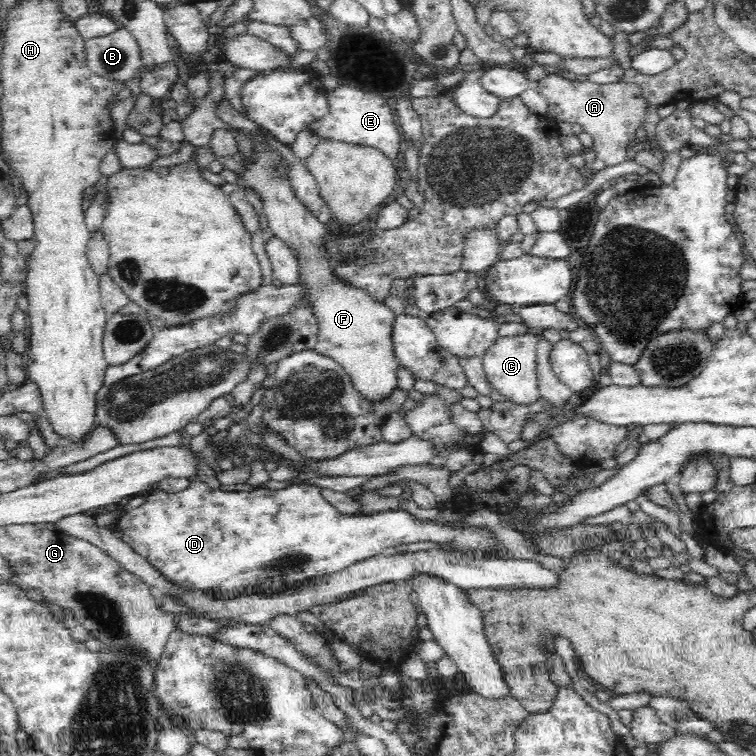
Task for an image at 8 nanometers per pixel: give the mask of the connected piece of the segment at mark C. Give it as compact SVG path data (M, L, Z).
M518 334L512 337L499 337L488 353L484 354L483 366L486 377L505 398L518 406L532 406L540 400L539 379L537 374L536 345L540 336L538 334Z

